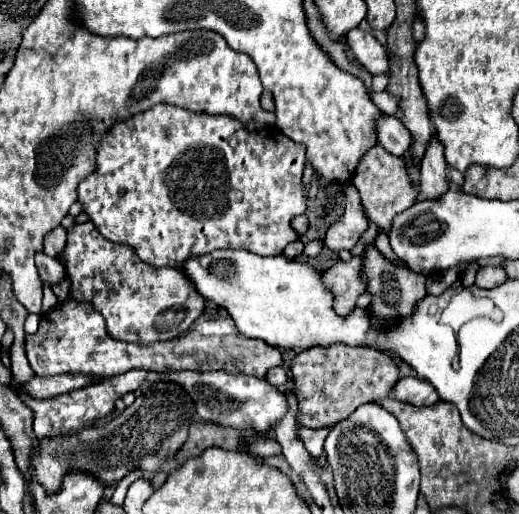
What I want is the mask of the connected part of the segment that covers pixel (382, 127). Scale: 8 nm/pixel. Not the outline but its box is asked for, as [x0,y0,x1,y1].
[376,116,410,156]

